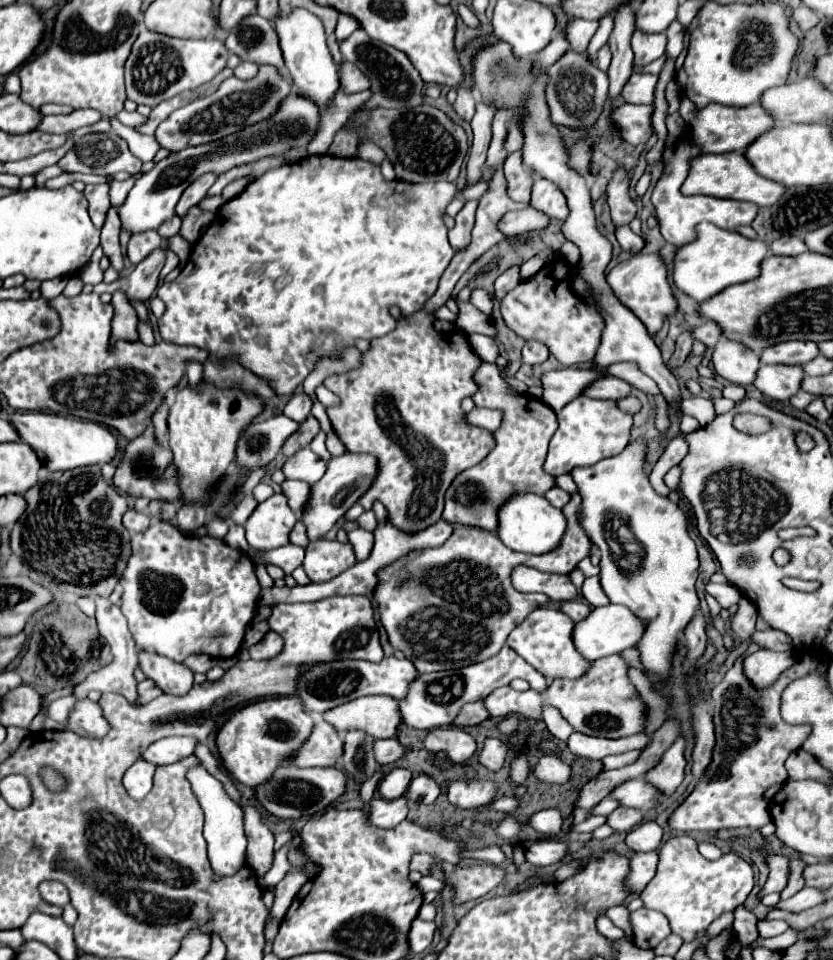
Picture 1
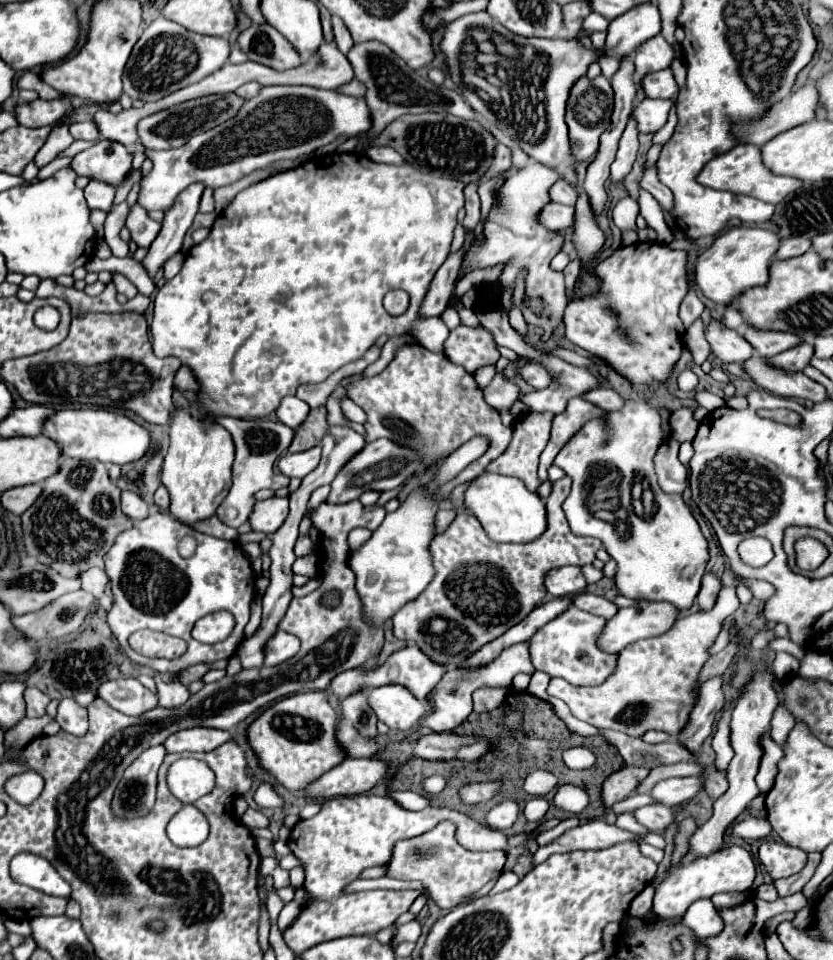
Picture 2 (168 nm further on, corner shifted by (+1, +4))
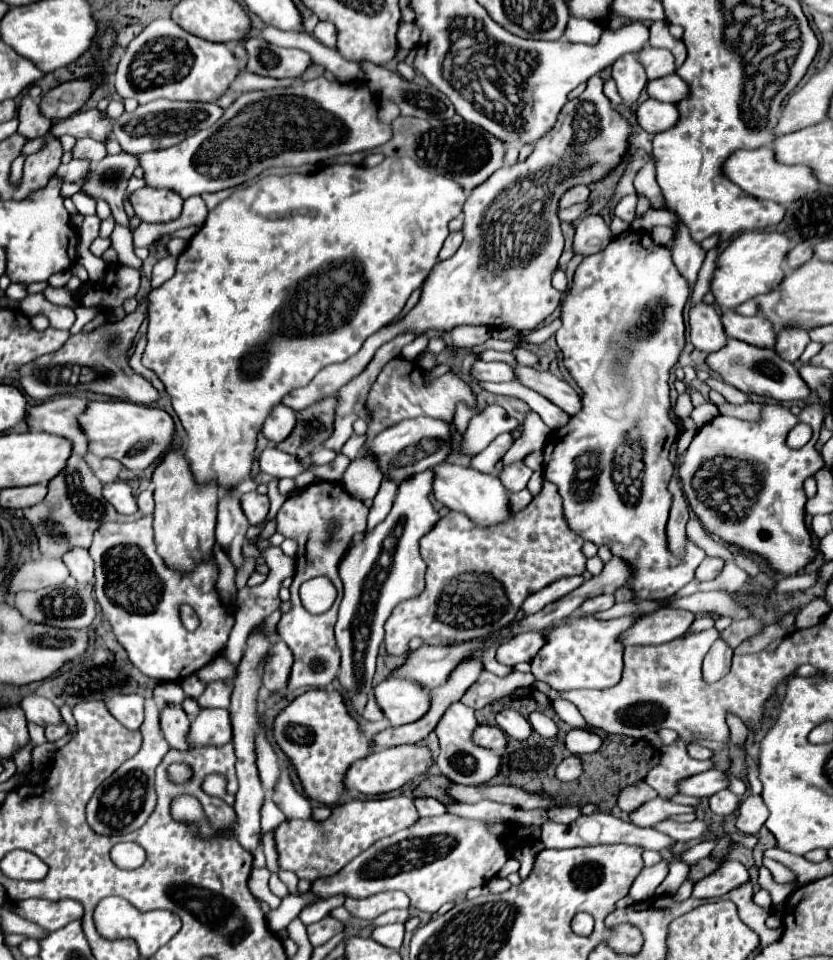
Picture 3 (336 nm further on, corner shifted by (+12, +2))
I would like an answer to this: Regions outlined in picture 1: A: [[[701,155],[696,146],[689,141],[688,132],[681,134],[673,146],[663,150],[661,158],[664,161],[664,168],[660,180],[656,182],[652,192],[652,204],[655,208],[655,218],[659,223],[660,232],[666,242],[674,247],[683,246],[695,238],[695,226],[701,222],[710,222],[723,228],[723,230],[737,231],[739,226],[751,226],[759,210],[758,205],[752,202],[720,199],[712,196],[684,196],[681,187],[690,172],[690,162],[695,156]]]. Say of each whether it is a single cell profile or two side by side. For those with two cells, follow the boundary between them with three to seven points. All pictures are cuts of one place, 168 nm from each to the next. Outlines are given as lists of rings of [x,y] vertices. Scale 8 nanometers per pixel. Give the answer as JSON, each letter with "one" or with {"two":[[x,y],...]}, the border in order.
{"A":"one"}

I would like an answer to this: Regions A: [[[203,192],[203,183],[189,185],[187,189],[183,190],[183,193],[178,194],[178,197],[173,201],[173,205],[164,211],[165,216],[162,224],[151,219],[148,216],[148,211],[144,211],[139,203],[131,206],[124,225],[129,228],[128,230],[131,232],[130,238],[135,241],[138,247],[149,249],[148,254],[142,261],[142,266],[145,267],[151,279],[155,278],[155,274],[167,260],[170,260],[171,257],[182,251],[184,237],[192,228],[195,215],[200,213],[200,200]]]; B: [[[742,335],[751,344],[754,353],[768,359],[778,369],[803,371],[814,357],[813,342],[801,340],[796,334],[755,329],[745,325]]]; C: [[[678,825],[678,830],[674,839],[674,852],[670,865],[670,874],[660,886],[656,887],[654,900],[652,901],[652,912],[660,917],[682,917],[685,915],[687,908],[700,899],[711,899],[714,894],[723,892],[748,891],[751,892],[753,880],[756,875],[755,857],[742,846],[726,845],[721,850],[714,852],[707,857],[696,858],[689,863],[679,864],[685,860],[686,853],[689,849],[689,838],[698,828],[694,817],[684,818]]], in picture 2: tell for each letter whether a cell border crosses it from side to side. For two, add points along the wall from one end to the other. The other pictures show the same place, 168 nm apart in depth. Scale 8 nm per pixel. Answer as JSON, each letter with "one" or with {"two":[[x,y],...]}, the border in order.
{"A":{"two":[[162,224],[155,236],[148,248]]},"B":{"two":[[801,340],[792,348],[776,353],[768,359]]},"C":"one"}

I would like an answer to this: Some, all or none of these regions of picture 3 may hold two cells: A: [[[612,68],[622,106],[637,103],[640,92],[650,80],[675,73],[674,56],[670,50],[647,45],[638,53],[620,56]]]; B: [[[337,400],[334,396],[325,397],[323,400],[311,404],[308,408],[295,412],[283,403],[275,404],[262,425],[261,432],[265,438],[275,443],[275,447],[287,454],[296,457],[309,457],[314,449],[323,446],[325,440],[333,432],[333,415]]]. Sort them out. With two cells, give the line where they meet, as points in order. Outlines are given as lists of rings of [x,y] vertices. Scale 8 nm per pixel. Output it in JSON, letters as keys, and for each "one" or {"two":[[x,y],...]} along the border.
{"A":{"two":[[636,53],[635,56],[648,80]]},"B":{"two":[[296,412],[295,423],[291,431],[275,445]]}}

